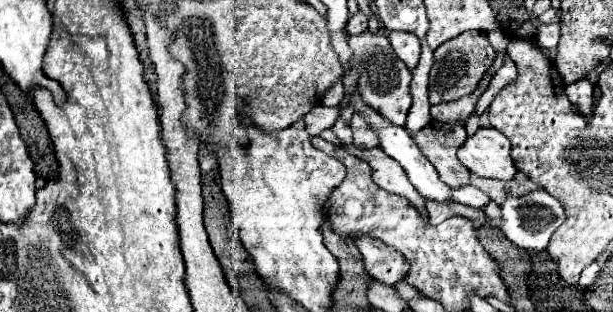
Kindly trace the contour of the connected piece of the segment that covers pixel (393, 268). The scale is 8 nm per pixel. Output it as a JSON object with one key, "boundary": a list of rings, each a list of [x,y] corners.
{"boundary":[[[359,235],[355,243],[363,255],[365,269],[373,279],[379,279],[379,283],[385,283],[391,287],[405,281],[409,263],[397,249],[393,249],[391,245],[385,245],[379,239],[371,239],[367,235]]]}

